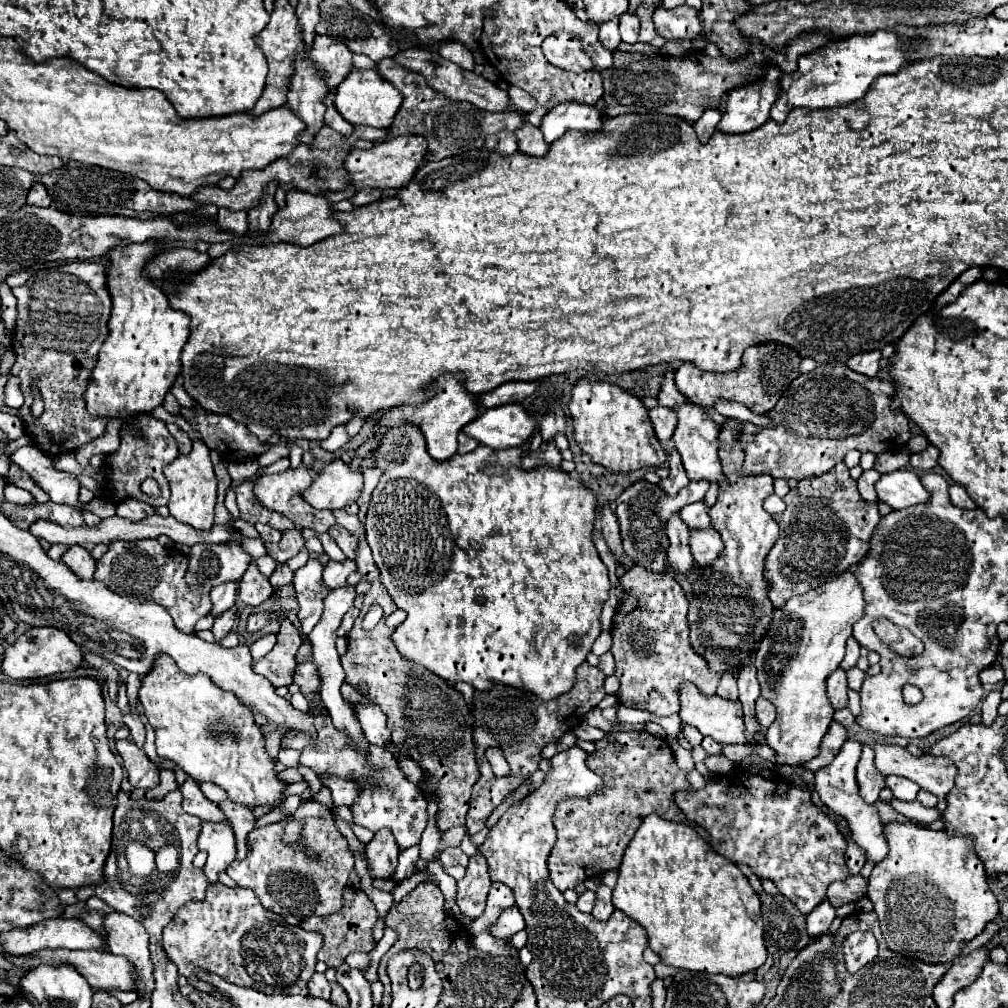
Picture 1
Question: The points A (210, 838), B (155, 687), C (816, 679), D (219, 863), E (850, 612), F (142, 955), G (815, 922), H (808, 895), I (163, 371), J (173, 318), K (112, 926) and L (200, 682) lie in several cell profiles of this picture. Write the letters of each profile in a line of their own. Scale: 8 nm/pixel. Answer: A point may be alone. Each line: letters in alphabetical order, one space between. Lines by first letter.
A D
B L
C E
F K
G
H
I J

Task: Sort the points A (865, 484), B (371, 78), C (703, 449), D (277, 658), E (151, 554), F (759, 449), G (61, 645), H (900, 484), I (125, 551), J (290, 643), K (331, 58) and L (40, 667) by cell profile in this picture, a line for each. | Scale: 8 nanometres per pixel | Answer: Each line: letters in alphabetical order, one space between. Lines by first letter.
A
B
C
D J
E I
F
G L
H
K

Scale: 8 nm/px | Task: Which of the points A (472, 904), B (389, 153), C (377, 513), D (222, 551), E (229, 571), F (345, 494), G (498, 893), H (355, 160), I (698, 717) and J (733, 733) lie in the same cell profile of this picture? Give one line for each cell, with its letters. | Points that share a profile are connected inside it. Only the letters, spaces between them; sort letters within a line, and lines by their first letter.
A
B H
C
D E
F
G
I J

